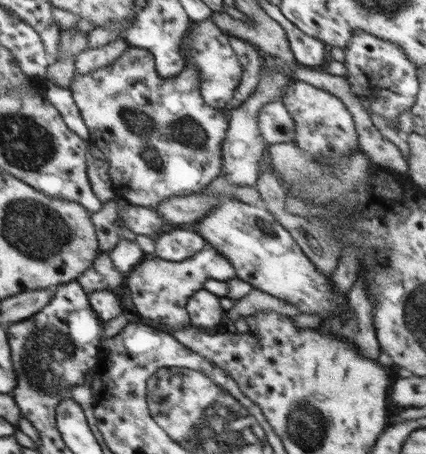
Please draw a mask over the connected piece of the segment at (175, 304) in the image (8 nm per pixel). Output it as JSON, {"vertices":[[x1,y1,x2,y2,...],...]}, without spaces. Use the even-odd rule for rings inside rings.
{"vertices":[[207,246,205,250,200,250,182,261,170,261,155,256,144,257,127,275,127,290,131,294,131,302,137,314,151,322,156,321,157,324,177,329,190,325,190,316,185,306,195,291,203,289,207,279,229,280,236,276,233,264,223,254,215,250,211,252,211,248]]}

